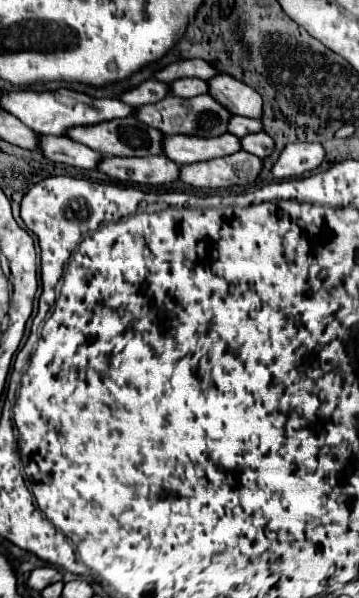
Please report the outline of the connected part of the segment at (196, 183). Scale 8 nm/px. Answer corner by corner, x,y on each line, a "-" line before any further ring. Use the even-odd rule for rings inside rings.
238,151
210,161
180,165
180,181
198,189
248,185
258,177
260,169
262,159
246,151

